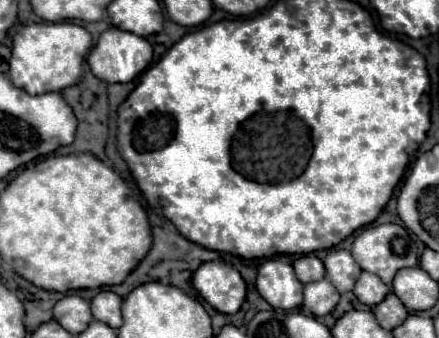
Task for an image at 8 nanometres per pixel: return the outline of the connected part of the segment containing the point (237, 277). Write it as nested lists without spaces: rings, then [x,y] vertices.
[[[222,260],[201,264],[193,272],[193,286],[207,304],[223,314],[235,314],[245,300],[245,282],[241,274]]]

